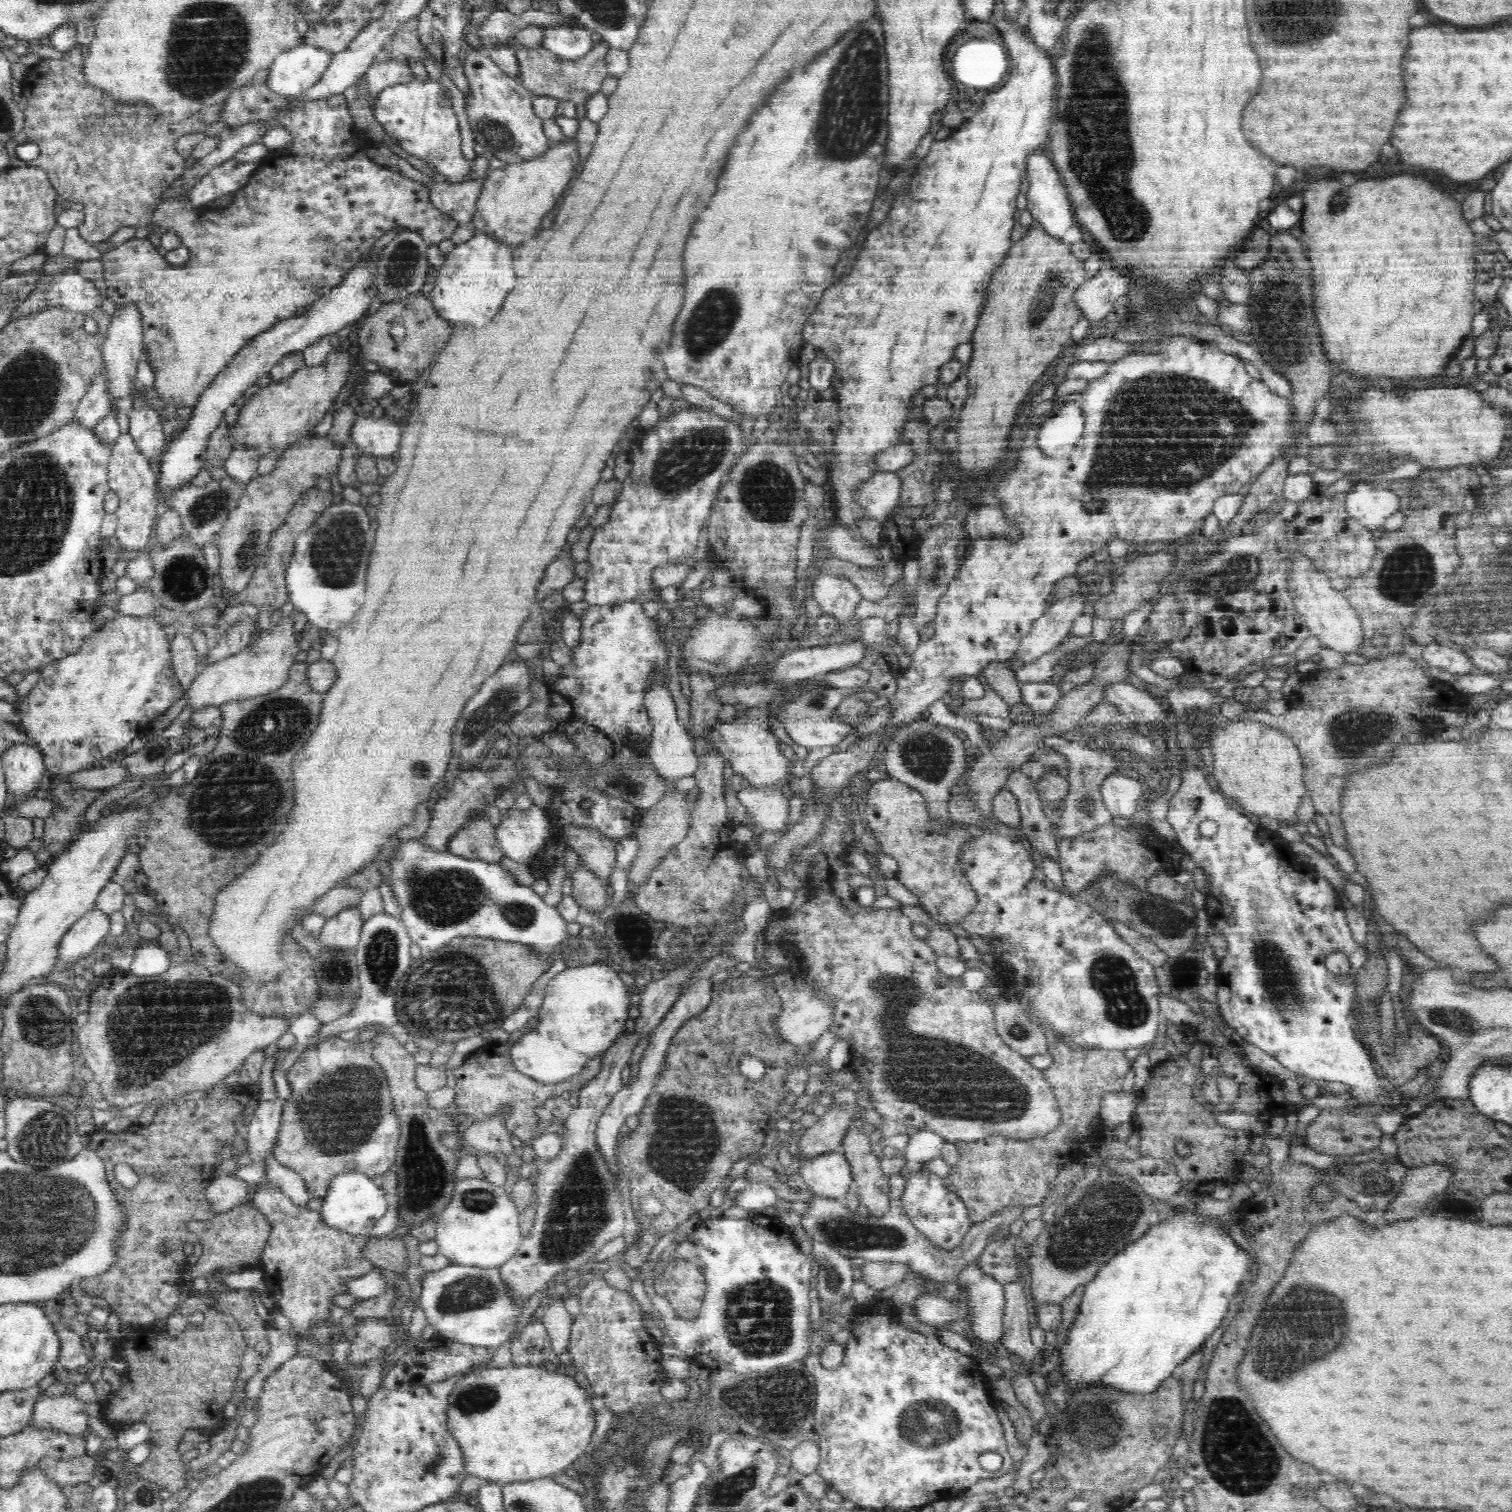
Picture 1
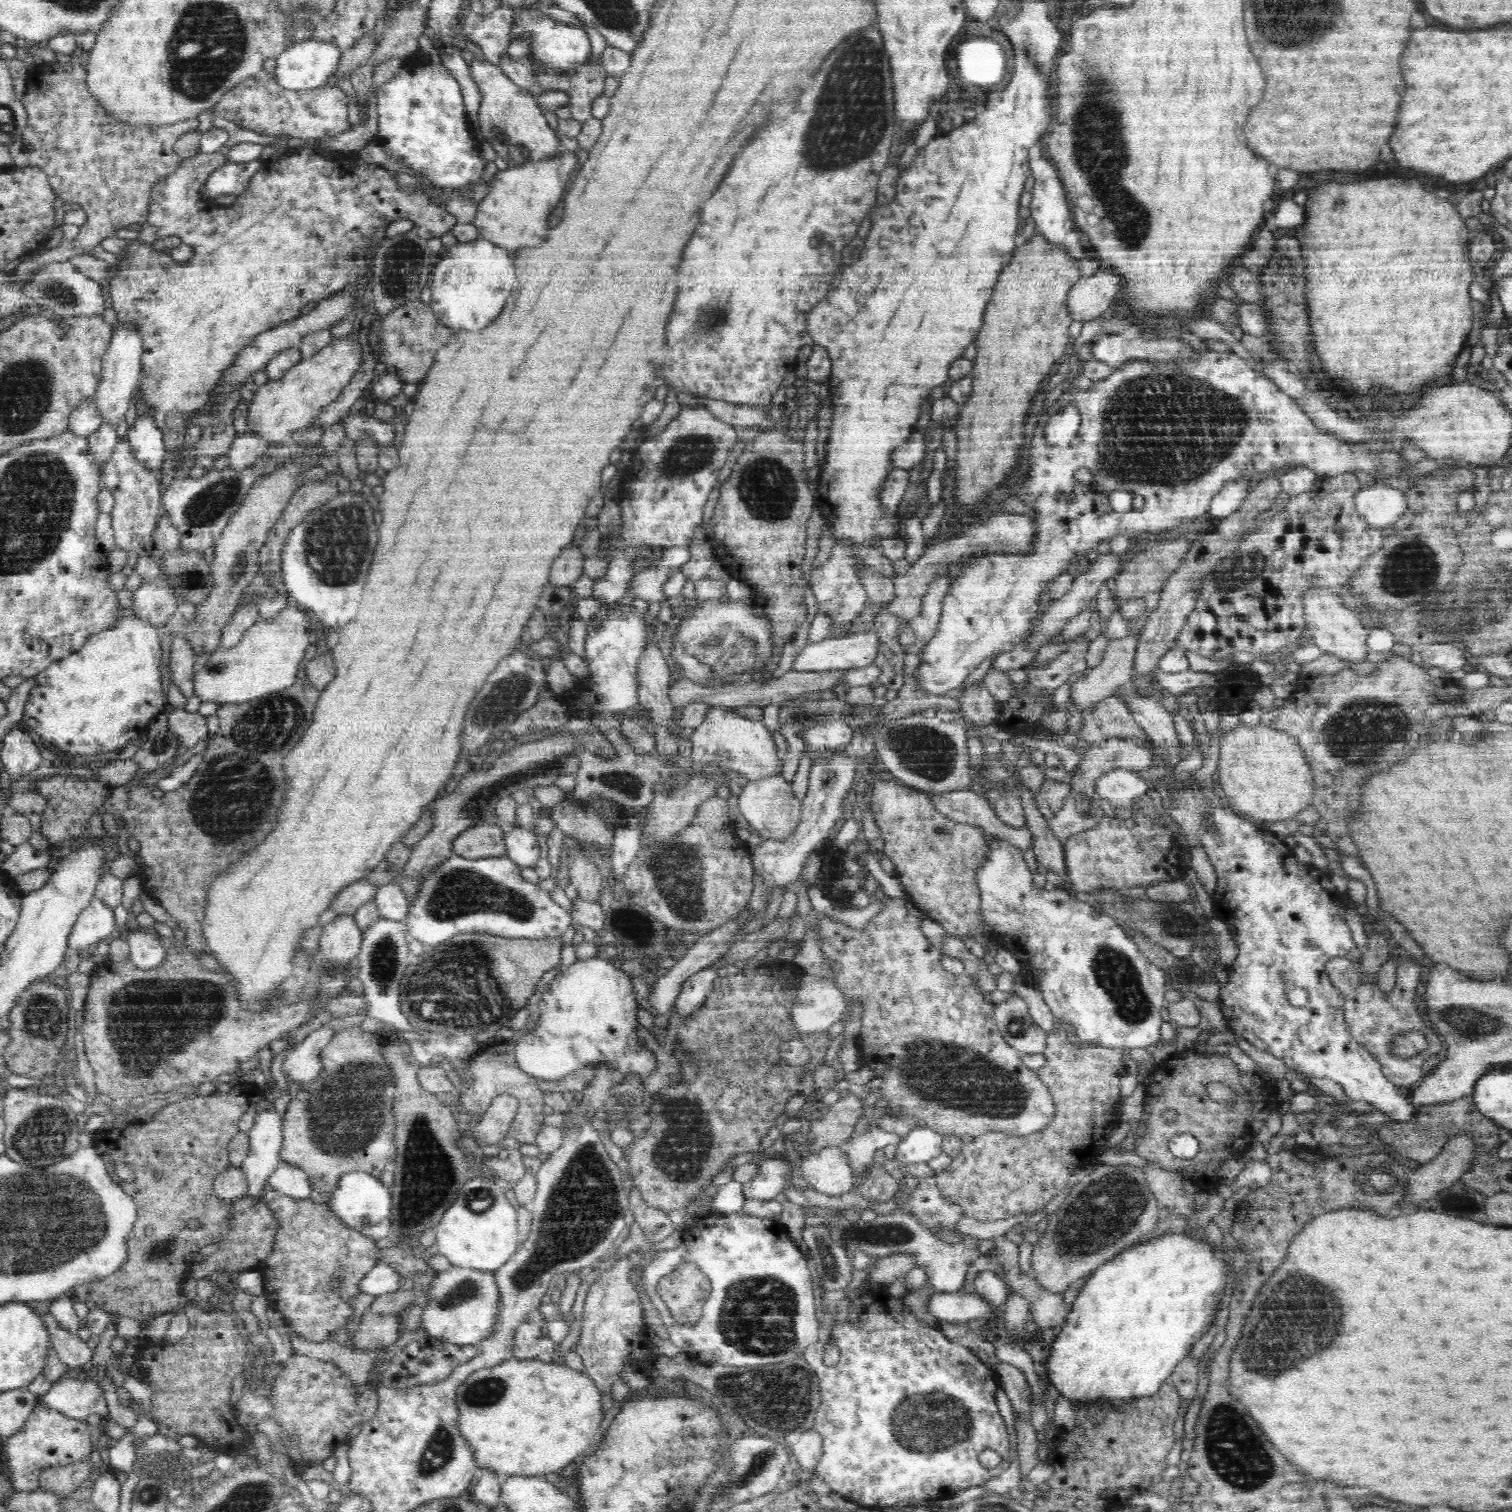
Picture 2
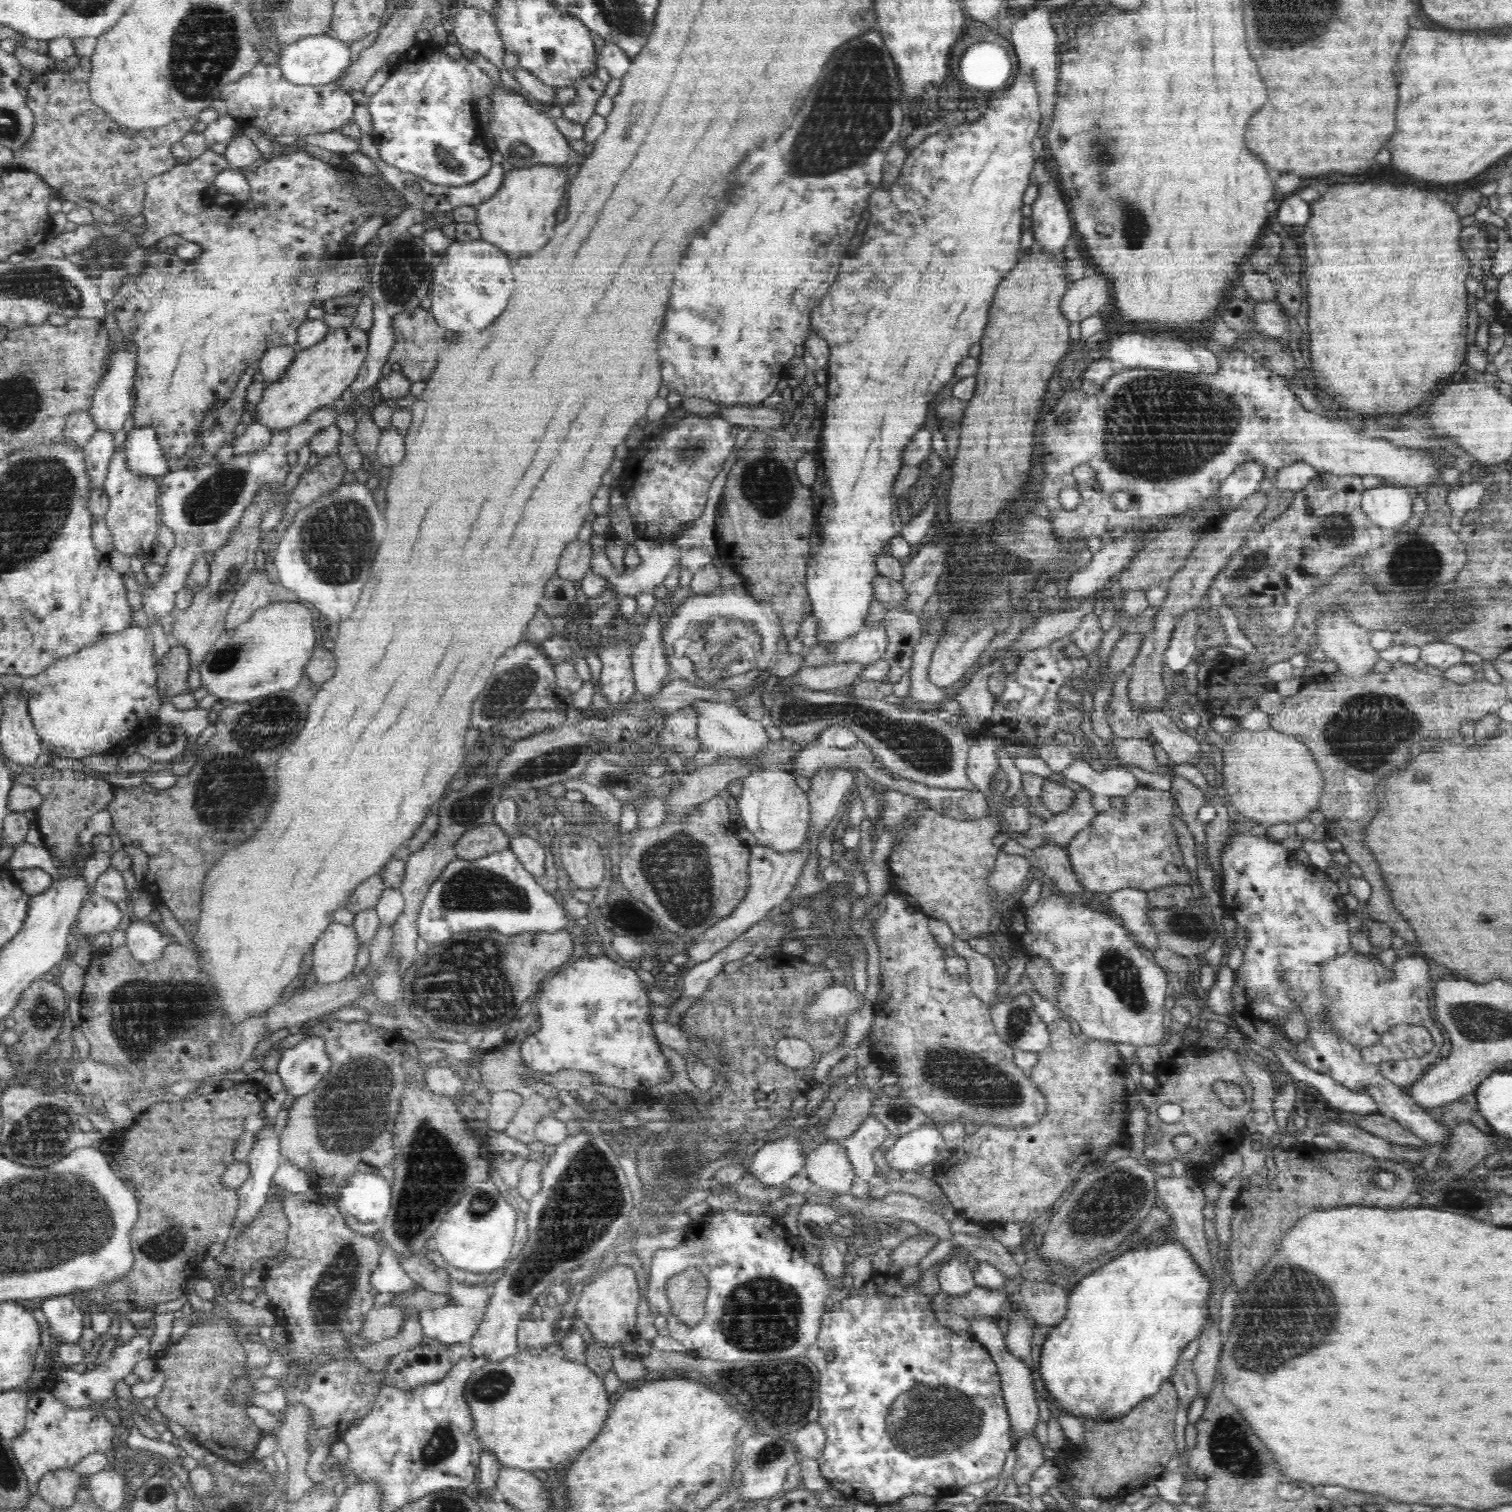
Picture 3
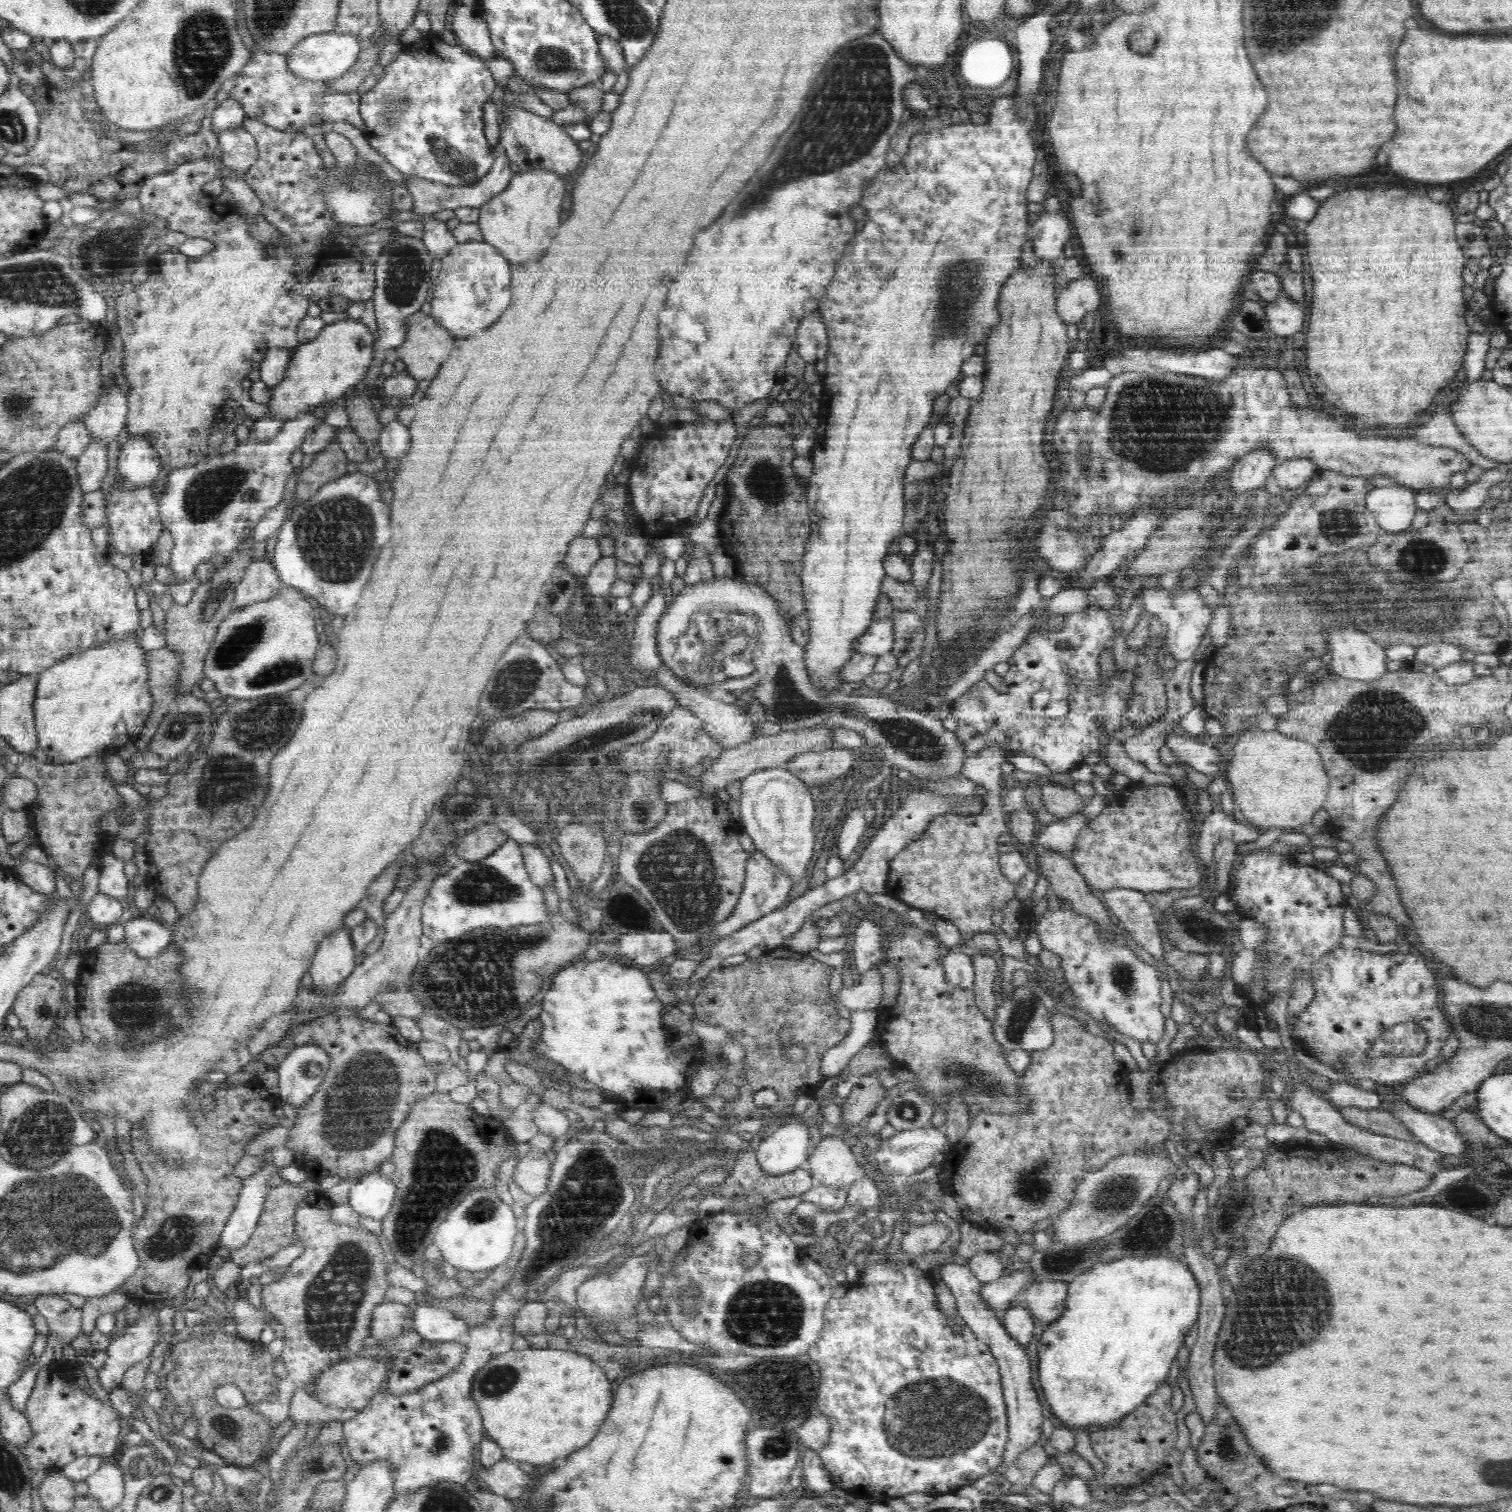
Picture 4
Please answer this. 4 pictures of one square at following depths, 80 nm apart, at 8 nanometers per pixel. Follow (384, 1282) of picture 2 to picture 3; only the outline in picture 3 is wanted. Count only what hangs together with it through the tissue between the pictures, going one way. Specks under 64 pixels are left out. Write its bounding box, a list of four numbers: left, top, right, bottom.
[370,1244,418,1293]

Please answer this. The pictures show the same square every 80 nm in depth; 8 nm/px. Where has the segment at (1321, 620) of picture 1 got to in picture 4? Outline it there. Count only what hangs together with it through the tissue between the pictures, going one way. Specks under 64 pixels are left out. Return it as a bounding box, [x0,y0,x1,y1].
[1326,628,1387,682]

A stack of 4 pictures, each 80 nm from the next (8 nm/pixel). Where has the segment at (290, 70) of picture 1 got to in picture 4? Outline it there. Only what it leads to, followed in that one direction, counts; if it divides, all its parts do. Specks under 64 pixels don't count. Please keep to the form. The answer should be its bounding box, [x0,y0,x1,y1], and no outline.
[288,32,365,82]

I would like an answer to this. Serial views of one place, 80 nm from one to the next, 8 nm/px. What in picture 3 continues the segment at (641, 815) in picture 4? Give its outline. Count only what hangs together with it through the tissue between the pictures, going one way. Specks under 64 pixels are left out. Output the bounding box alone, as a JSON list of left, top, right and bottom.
[660,707,703,758]

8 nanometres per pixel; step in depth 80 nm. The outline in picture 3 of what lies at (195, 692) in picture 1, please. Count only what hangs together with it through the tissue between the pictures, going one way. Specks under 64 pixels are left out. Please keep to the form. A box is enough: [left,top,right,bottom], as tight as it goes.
[199,602,317,704]

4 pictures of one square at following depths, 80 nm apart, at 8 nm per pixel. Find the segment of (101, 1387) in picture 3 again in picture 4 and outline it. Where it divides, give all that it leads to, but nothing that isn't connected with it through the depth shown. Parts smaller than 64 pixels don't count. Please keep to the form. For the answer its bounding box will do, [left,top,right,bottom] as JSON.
[97,1308,161,1392]

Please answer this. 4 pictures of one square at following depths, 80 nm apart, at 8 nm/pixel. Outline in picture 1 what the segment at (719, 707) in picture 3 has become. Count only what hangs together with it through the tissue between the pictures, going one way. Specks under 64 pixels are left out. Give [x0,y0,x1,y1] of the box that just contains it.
[694,723,793,788]

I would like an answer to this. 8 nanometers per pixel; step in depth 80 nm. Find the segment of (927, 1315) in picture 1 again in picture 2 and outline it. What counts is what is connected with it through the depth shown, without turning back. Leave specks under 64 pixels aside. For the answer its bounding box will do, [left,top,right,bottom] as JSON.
[927,1292,991,1324]

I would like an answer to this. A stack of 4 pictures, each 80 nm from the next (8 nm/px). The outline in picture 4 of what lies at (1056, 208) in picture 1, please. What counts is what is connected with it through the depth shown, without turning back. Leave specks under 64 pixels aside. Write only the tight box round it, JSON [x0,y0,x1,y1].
[1032,199,1071,263]

